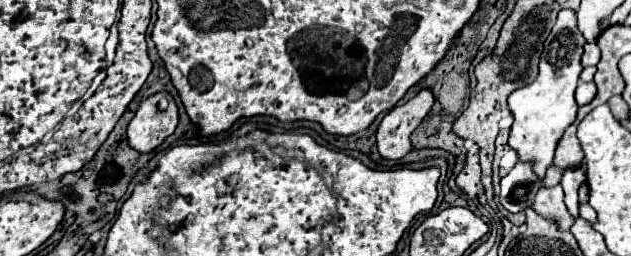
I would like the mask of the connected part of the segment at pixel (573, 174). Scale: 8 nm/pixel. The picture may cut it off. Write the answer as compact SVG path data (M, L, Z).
M566 168L562 174L562 180L560 180L564 194L566 194L564 202L572 216L578 216L578 188L582 182L586 182L584 168Z

